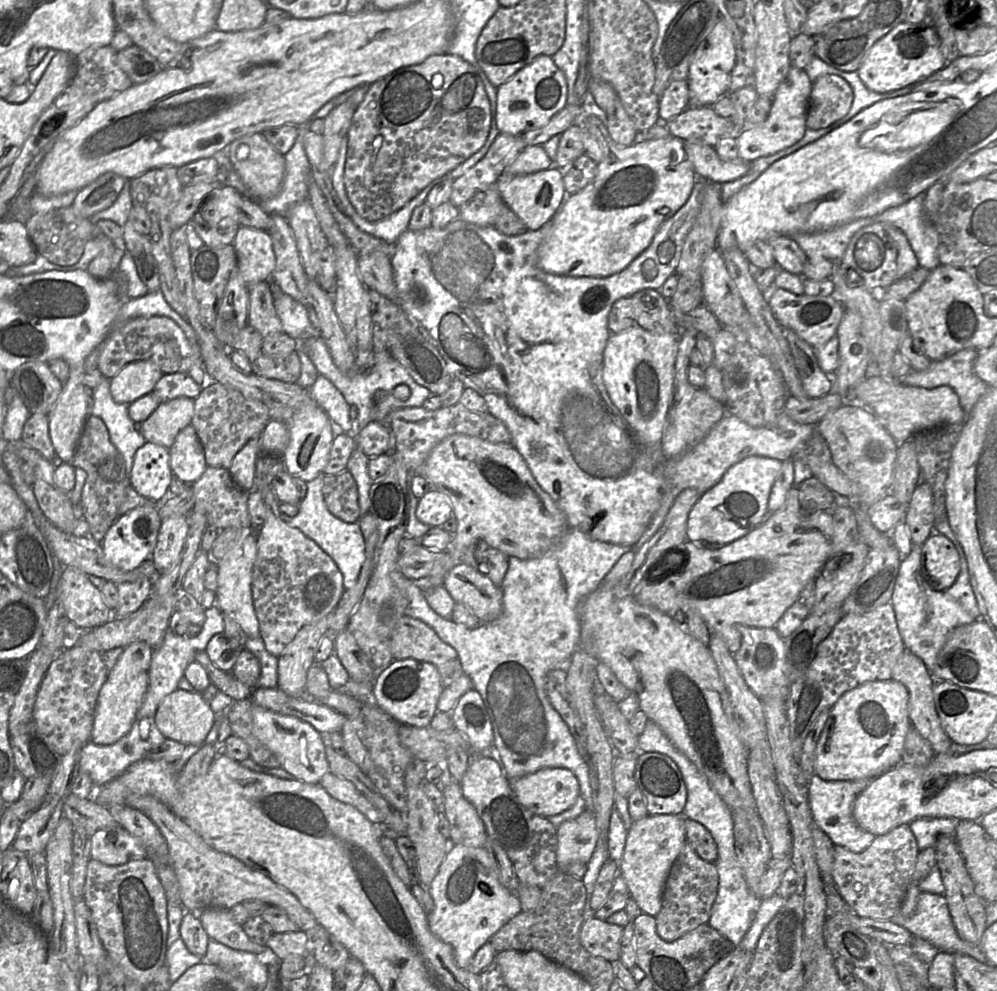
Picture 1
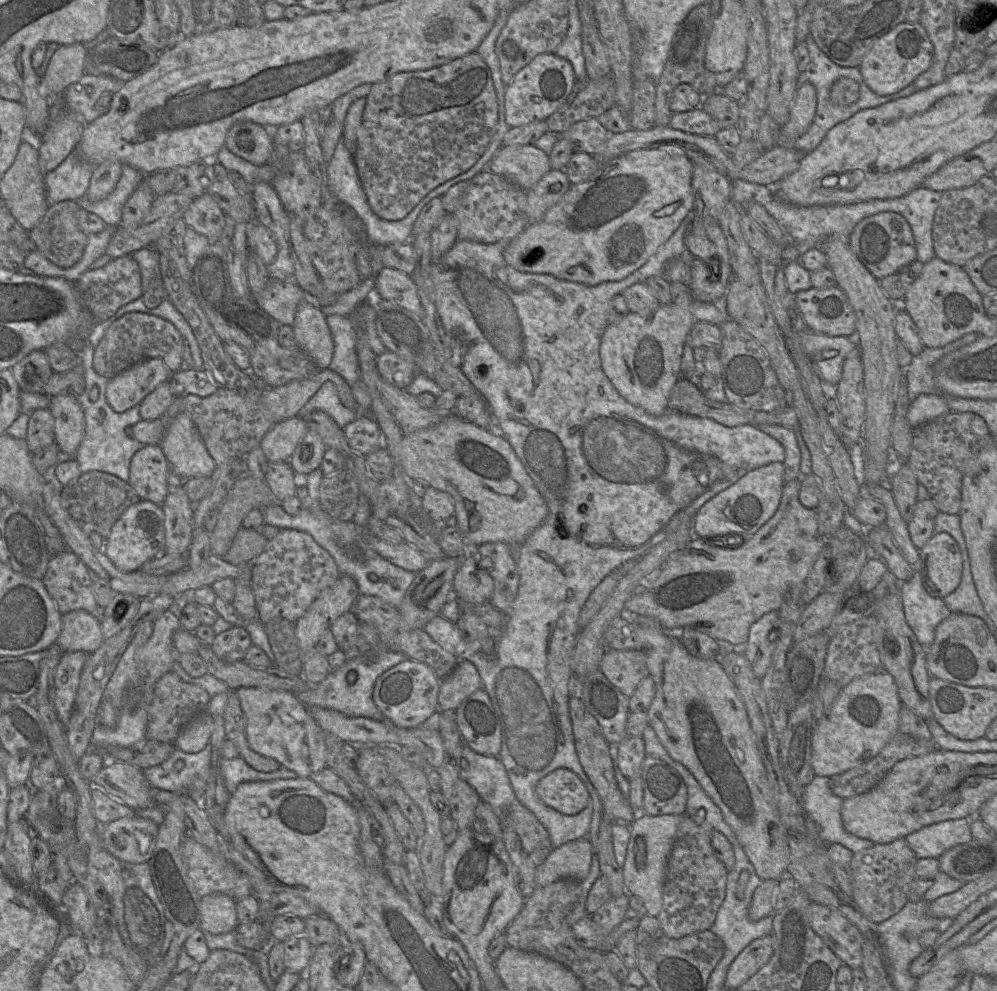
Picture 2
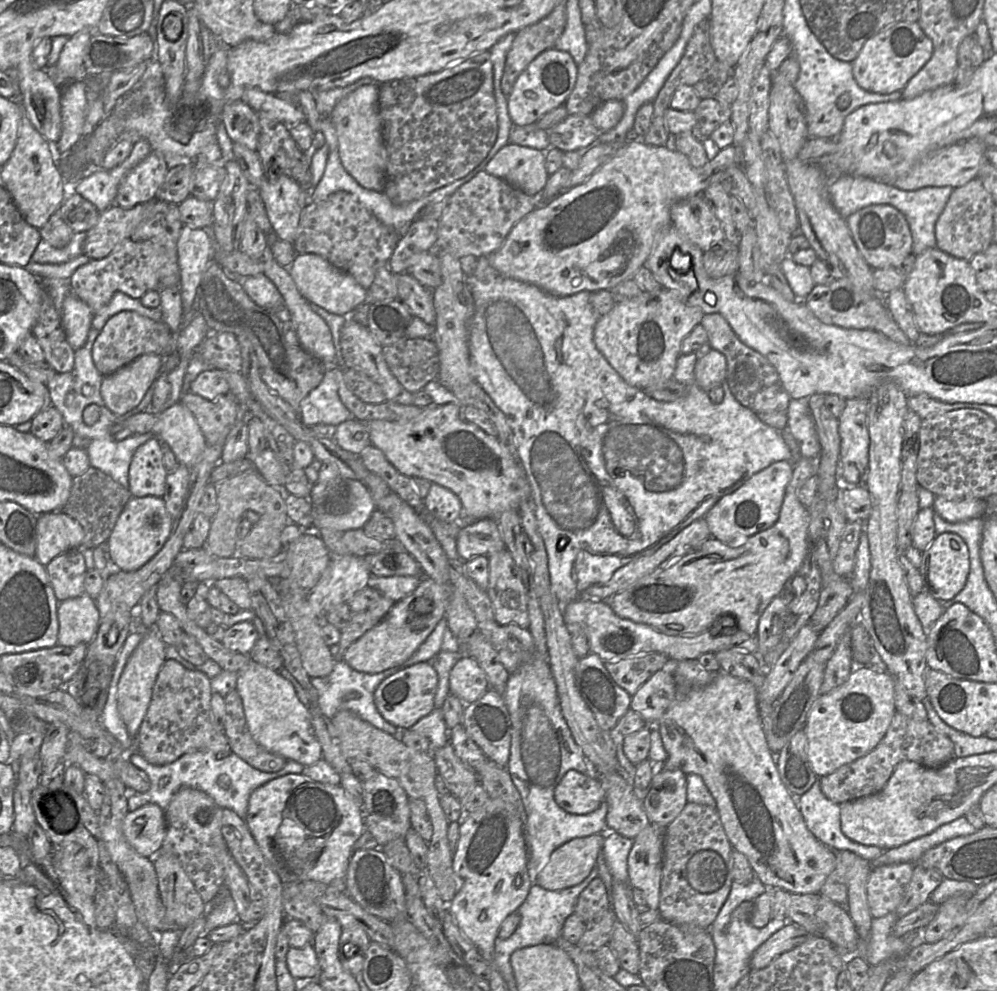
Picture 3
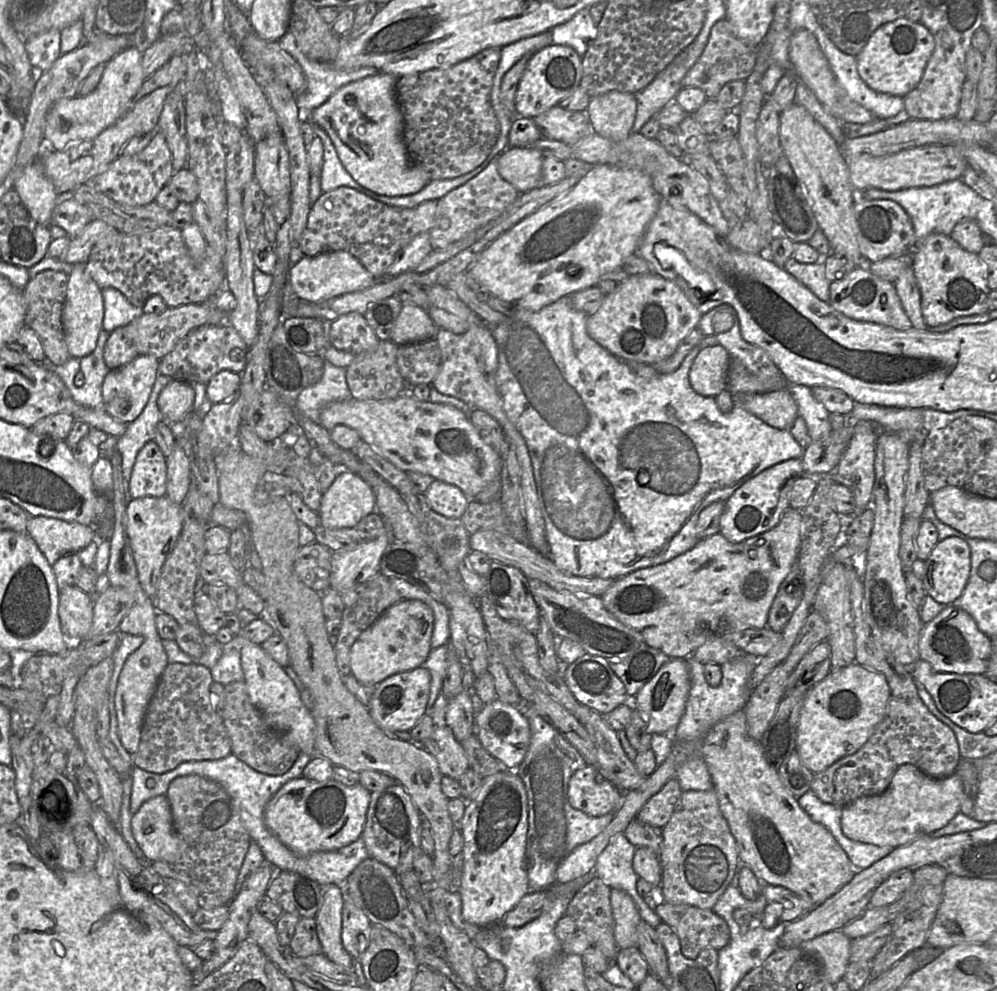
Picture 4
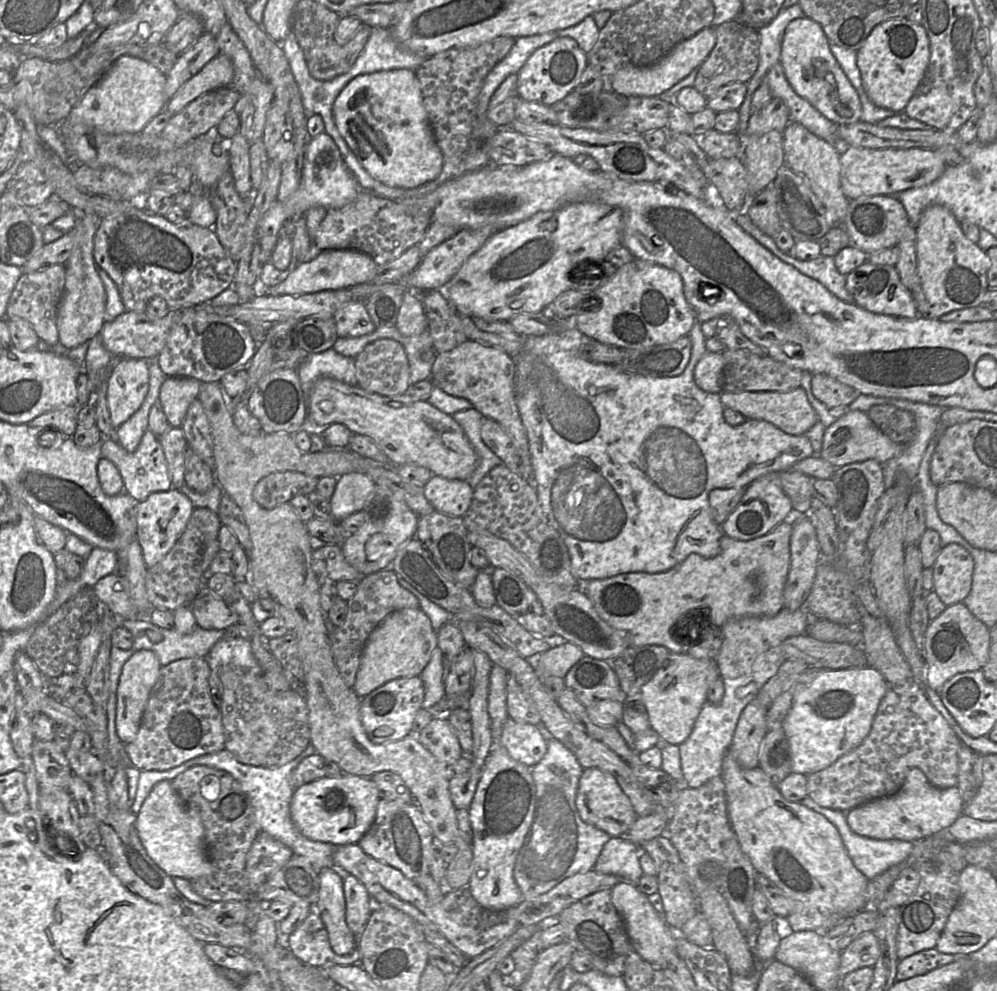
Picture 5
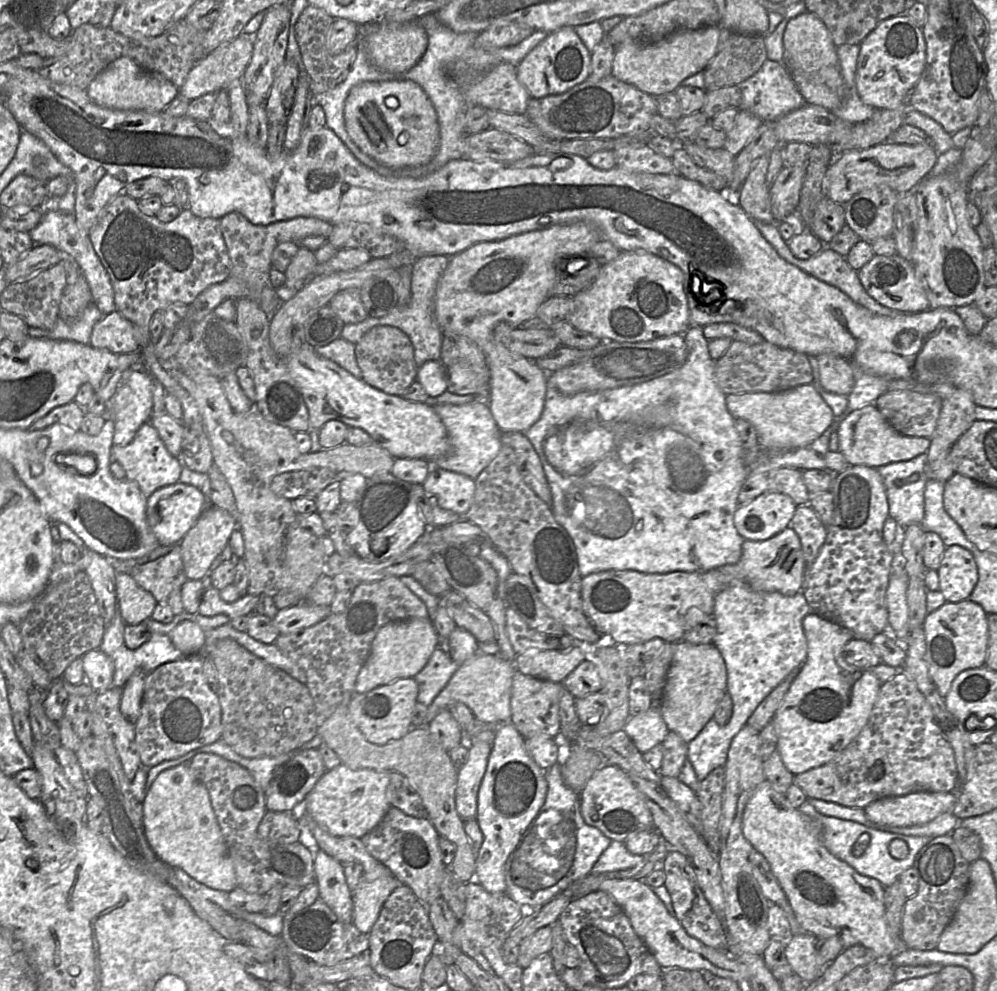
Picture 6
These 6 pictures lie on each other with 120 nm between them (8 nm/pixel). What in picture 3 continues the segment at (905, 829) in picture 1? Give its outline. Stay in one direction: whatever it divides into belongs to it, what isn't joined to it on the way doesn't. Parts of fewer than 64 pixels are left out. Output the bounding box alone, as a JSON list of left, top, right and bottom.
[866,862,914,918]

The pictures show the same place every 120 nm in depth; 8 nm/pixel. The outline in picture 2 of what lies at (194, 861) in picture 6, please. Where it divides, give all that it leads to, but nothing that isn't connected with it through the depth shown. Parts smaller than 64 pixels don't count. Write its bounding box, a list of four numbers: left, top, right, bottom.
[100,814,158,863]

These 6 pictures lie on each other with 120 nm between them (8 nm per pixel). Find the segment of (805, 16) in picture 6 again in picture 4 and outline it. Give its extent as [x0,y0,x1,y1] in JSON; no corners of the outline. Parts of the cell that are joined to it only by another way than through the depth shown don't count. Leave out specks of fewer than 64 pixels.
[789,29,875,123]

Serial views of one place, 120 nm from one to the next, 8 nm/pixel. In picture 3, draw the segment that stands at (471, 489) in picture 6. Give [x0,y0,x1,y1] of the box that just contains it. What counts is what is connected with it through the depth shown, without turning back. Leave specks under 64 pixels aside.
[423,484,463,522]

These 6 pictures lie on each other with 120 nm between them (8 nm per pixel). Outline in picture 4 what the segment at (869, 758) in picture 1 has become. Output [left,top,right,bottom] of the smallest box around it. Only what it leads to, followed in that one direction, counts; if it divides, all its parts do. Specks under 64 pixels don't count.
[795,662,890,775]

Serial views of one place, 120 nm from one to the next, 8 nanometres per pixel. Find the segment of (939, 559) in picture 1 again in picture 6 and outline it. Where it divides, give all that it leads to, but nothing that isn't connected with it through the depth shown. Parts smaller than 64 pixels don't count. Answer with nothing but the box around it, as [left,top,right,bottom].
[936,545,978,603]

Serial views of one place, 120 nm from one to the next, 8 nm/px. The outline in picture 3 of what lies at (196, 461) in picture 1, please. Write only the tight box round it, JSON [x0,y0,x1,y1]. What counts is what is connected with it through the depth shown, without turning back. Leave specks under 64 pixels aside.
[121,402,207,467]

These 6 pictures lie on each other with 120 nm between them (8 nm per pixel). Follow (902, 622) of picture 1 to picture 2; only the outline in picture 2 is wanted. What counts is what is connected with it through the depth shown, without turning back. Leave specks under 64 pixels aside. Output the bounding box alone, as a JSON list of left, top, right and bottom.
[900,568,951,648]

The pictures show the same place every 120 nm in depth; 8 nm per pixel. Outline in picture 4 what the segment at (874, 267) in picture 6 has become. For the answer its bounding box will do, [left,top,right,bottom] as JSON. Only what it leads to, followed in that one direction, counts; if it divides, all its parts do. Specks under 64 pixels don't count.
[828,262,911,330]

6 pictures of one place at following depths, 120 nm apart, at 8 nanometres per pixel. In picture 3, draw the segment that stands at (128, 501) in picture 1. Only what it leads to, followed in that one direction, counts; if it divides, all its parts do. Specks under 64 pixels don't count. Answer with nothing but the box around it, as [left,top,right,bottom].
[61,467,133,549]

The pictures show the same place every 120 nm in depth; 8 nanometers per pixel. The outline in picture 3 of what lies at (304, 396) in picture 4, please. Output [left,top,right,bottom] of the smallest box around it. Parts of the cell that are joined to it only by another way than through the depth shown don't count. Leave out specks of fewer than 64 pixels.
[299,370,352,426]

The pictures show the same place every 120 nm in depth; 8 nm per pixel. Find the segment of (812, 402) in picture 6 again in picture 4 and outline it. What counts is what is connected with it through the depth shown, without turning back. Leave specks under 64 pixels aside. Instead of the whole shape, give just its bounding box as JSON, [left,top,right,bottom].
[734,389,799,430]

